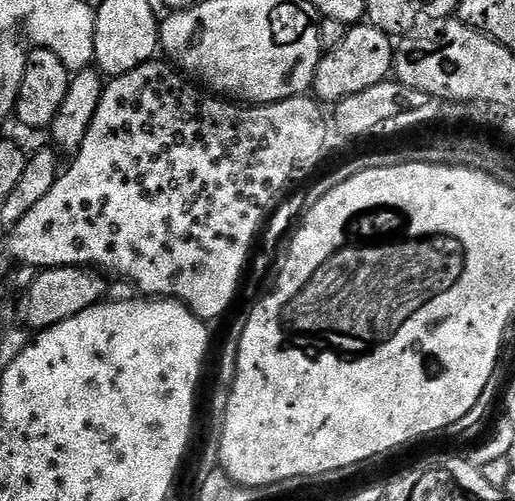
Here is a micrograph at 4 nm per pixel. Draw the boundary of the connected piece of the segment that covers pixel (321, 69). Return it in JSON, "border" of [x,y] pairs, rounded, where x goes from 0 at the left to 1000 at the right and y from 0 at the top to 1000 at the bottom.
{"border":[[[701,46],[682,52],[664,86],[656,86],[656,94],[635,100],[623,112],[614,136],[614,156],[606,160],[606,178],[623,204],[654,206],[672,200],[676,192],[695,190],[728,168],[755,160],[763,138],[763,76],[744,66],[730,50]]]}

